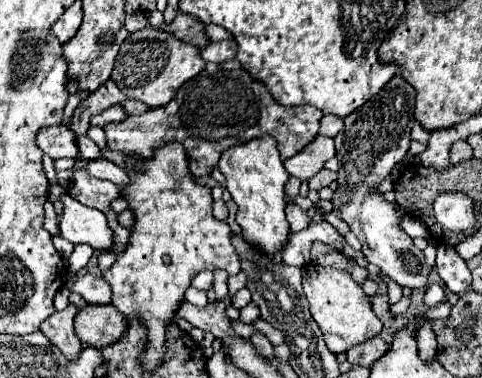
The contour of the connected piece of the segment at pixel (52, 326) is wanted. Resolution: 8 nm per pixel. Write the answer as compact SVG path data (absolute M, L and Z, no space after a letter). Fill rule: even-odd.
M69 303L67 309L53 313L49 319L45 319L41 323L41 333L55 345L59 347L59 351L71 361L77 359L79 353L83 351L81 341L77 339L75 331L73 331L73 319L77 315L77 309Z

